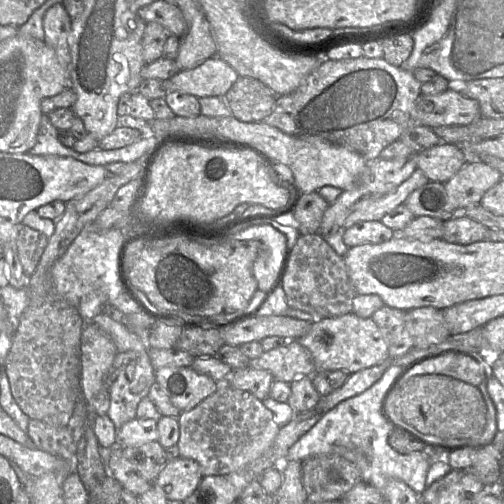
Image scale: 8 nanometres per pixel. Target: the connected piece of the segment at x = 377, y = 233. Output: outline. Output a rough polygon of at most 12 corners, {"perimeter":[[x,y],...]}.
{"perimeter":[[381,221],[345,229],[348,247],[380,244],[396,233]]}

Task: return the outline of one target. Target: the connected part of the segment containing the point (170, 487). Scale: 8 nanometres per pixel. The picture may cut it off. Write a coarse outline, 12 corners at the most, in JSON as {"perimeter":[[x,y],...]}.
{"perimeter":[[195,460],[168,462],[153,486],[184,503],[203,477]]}

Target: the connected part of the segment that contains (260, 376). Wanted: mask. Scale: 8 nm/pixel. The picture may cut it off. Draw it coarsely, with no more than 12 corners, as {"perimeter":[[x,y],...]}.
{"perimeter":[[249,366],[229,383],[260,400],[269,397],[274,376]]}

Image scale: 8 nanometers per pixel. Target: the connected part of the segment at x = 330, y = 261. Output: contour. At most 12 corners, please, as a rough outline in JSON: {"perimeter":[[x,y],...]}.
{"perimeter":[[321,234],[301,235],[282,288],[290,308],[352,312],[344,257]]}

